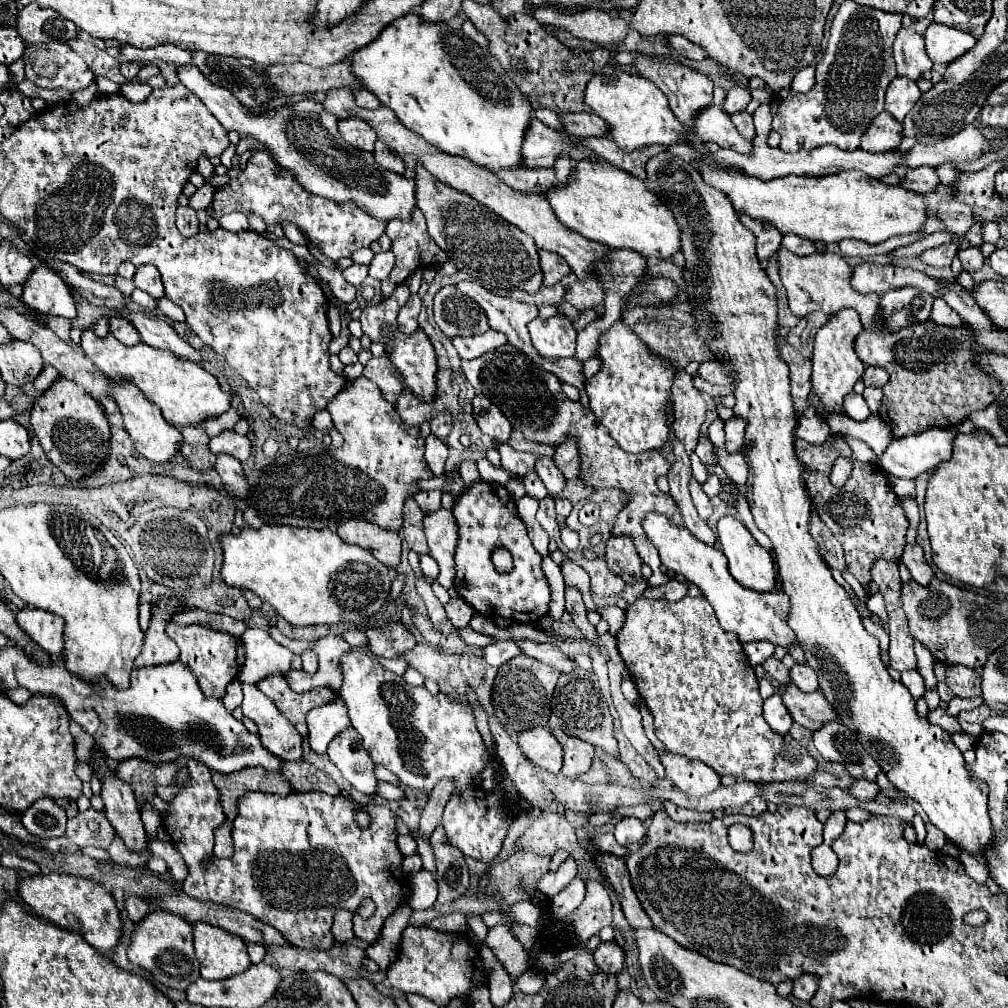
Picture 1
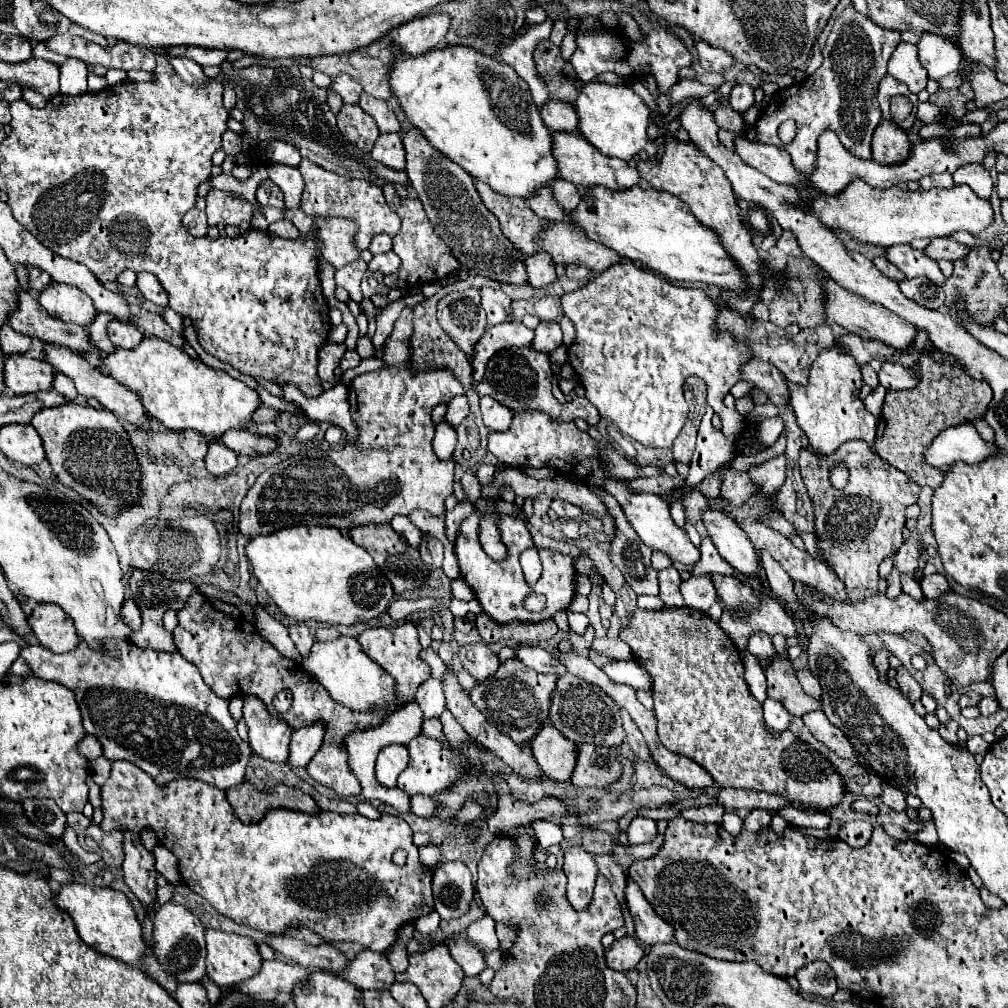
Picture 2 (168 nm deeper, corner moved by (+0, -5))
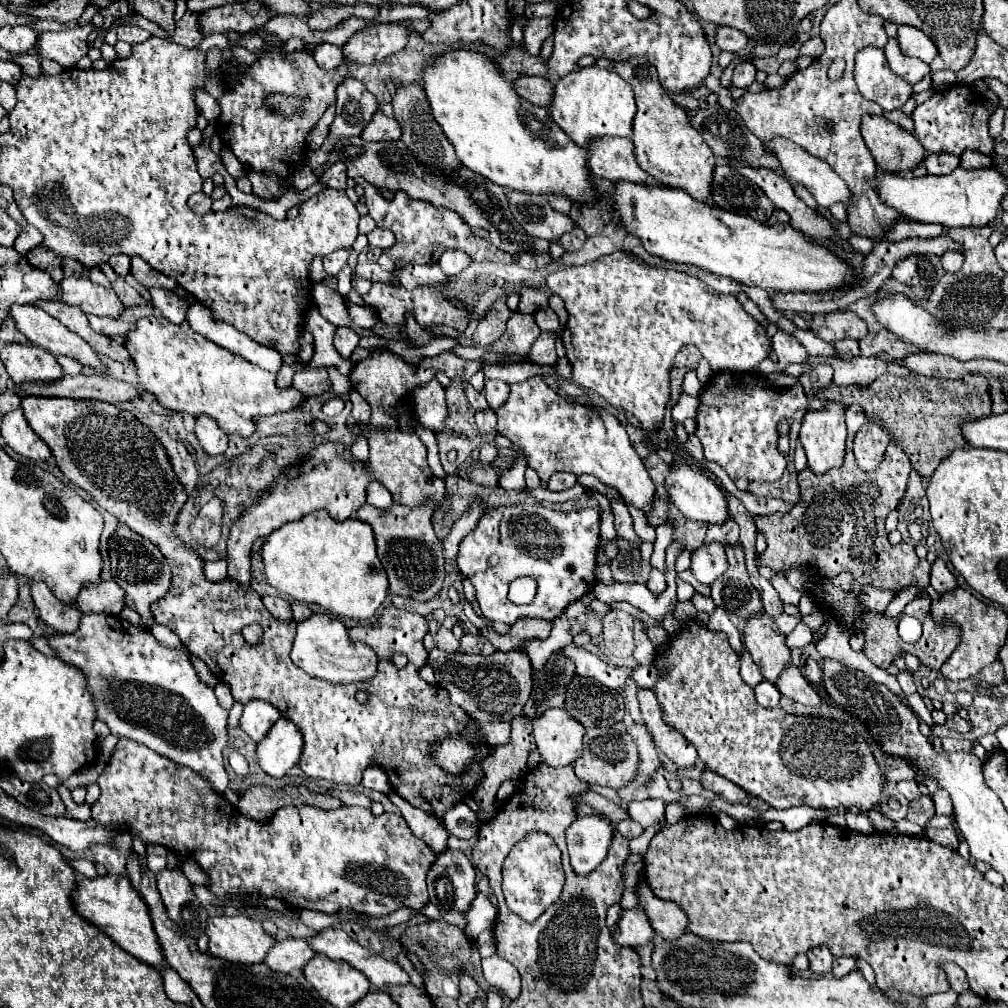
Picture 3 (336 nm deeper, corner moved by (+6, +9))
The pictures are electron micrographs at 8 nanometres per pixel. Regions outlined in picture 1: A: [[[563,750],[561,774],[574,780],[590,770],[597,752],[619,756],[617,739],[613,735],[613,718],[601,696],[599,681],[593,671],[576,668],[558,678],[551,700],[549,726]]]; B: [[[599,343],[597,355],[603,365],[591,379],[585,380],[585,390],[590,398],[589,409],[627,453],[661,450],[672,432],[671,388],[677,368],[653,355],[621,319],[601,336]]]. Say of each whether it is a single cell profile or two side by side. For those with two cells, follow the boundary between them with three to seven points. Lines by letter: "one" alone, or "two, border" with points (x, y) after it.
A: two, border (551, 730), (562, 730), (567, 734), (586, 740), (596, 752)
B: one

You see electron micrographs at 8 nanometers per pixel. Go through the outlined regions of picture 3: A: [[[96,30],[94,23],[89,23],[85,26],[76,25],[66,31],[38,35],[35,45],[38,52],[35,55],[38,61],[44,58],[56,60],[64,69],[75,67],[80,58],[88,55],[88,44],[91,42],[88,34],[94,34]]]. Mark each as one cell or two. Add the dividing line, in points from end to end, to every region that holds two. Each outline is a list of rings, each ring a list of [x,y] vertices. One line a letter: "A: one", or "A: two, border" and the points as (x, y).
A: one

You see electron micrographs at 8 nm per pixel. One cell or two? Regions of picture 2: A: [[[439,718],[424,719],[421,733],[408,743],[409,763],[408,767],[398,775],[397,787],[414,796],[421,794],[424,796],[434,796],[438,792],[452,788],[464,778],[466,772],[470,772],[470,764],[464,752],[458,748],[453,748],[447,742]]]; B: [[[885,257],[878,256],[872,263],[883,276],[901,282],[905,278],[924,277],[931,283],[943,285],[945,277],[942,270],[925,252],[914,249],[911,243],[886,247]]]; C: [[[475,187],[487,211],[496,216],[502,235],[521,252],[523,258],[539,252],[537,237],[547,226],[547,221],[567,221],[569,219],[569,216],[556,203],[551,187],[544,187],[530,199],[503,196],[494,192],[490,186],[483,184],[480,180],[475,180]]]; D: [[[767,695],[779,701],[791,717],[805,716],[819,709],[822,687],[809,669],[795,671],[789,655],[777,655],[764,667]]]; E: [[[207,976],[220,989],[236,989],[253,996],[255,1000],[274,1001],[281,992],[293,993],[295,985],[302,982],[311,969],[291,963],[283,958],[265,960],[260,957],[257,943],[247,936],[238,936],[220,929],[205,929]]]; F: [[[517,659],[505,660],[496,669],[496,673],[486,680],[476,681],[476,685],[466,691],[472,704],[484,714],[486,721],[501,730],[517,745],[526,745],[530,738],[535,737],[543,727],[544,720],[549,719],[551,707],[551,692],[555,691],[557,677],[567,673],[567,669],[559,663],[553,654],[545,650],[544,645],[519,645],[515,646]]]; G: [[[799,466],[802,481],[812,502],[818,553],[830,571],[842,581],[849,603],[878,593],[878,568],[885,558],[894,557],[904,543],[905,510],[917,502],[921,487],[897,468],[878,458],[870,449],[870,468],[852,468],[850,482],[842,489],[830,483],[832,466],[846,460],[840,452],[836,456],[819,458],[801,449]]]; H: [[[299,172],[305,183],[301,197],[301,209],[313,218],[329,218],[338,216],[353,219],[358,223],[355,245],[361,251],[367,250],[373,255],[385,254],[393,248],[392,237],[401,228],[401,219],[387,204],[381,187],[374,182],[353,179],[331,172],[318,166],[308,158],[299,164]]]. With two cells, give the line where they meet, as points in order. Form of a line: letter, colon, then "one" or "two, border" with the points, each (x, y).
A: two, border (421, 733), (434, 738), (447, 742)
B: two, border (884, 257), (895, 266), (905, 276)
C: two, border (528, 199), (529, 207), (547, 220)
D: two, border (796, 671), (795, 675), (801, 688), (818, 700)
E: two, border (263, 961), (259, 970), (242, 981), (236, 988)
F: two, border (517, 659), (519, 658), (526, 665), (537, 671), (549, 672), (557, 676)
G: one
H: two, border (391, 237), (385, 232), (378, 233), (370, 241), (368, 248)

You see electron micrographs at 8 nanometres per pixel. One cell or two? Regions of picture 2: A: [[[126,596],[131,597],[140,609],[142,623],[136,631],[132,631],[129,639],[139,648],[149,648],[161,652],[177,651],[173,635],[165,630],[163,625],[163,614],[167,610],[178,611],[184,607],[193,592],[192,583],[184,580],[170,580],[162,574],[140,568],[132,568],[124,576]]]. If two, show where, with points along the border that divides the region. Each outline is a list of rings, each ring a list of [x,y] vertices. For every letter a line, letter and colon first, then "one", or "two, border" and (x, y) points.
A: one

